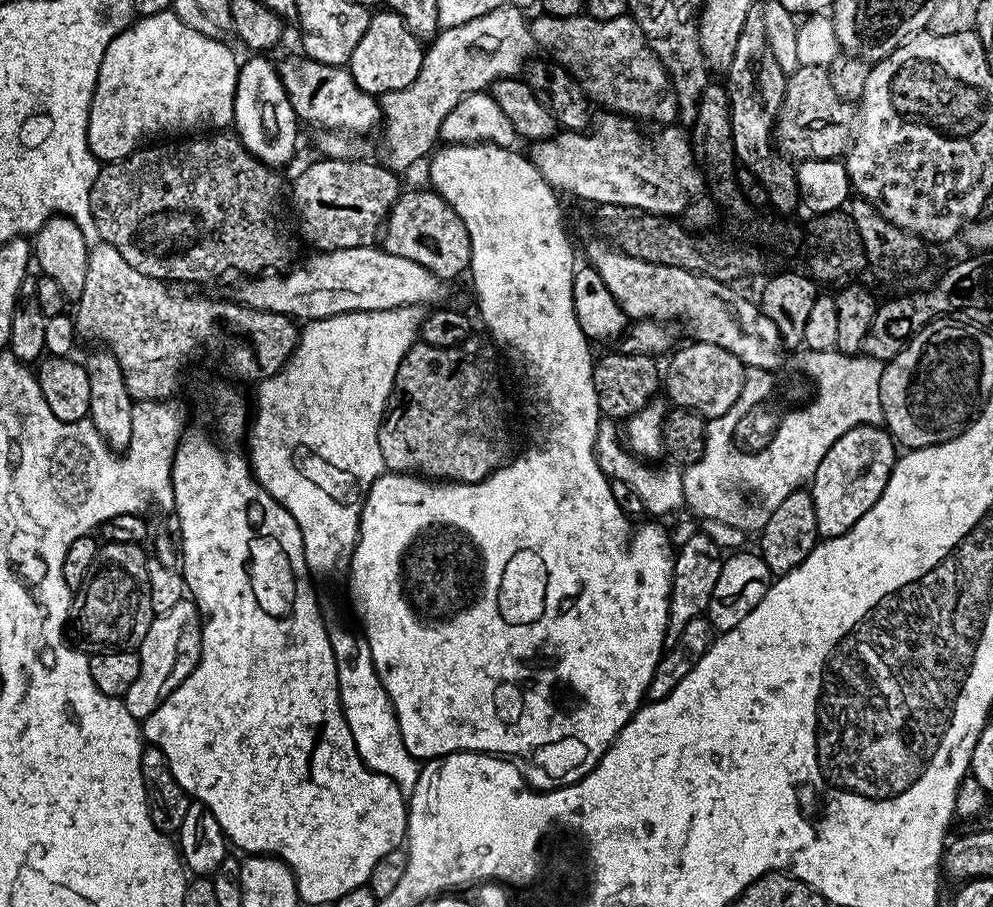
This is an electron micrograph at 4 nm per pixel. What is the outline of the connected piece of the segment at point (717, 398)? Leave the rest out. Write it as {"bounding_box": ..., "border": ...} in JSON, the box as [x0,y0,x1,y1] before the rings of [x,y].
{"bounding_box":[662,341,746,420],"border":[[[691,341],[680,348],[669,357],[671,360],[662,376],[664,394],[669,403],[696,412],[705,420],[729,415],[743,390],[746,370],[741,360],[713,343]]]}

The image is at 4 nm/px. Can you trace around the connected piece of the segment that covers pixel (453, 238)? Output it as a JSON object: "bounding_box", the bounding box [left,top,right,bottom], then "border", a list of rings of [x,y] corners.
{"bounding_box":[382,190,472,282],"border":[[[435,190],[427,191],[401,191],[382,225],[382,247],[390,254],[398,254],[398,258],[418,262],[418,266],[424,266],[439,280],[452,282],[455,276],[469,271],[472,262],[470,234],[466,234],[462,218],[458,218],[446,201]]]}

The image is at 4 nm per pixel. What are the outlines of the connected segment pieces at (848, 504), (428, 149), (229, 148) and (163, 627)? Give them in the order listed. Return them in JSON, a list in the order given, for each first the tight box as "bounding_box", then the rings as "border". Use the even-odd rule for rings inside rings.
[{"bounding_box":[810,424,897,538],"border":[[[868,424],[858,425],[852,430],[847,430],[846,434],[842,434],[834,442],[834,446],[830,446],[826,456],[818,464],[817,472],[810,483],[817,533],[821,537],[827,538],[849,532],[854,526],[854,522],[858,522],[858,518],[862,518],[862,514],[866,514],[866,510],[870,510],[870,506],[874,506],[874,502],[878,502],[882,490],[886,490],[886,482],[890,478],[897,459],[897,445],[883,427]]]},{"bounding_box":[379,8,538,174],"border":[[[495,8],[478,18],[470,18],[470,22],[462,22],[462,26],[437,31],[436,37],[424,48],[418,78],[402,90],[386,92],[379,97],[384,128],[382,160],[387,167],[404,174],[420,159],[423,161],[437,147],[446,114],[450,114],[462,98],[472,92],[491,89],[495,80],[503,80],[505,76],[519,77],[525,71],[538,45],[532,36],[529,17],[524,16],[527,15],[518,8]]]},{"bounding_box":[90,130,292,282],"border":[[[220,130],[199,138],[160,143],[141,147],[124,160],[105,163],[96,175],[90,190],[90,214],[103,243],[114,246],[138,274],[165,282],[216,280],[227,272],[241,272],[241,277],[255,278],[269,270],[283,269],[289,263],[292,248],[276,217],[279,175],[254,158],[239,136]]]},{"bounding_box":[122,598,201,721],"border":[[[191,598],[176,603],[171,610],[153,615],[150,630],[146,630],[146,638],[142,638],[138,649],[138,678],[134,678],[134,686],[130,686],[122,698],[126,710],[130,710],[136,720],[144,721],[192,673],[200,661],[201,627],[200,611],[196,608],[196,601]]]}]

